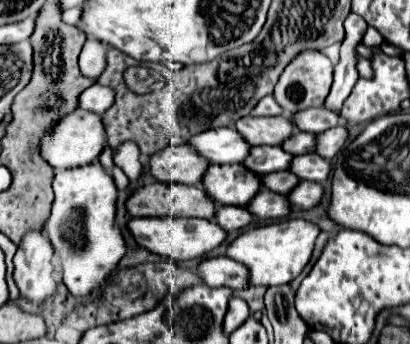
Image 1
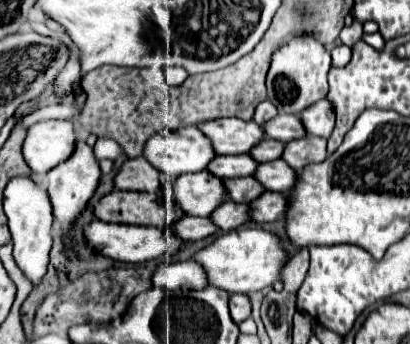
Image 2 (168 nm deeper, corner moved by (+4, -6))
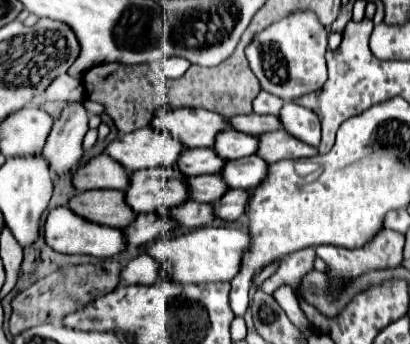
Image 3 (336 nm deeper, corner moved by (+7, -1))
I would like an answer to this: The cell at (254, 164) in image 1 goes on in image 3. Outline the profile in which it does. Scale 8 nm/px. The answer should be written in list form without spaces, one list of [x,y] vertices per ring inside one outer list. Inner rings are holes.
[[[184,149],[176,161],[176,169],[190,175],[206,175],[206,173],[218,173],[222,169],[224,161],[212,153],[212,149]]]

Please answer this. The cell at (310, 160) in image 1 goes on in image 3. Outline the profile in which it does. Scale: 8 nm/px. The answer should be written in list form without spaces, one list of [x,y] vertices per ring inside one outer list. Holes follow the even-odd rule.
[[[250,155],[250,157],[236,159],[236,161],[226,161],[218,175],[222,177],[222,181],[230,189],[250,191],[252,187],[256,187],[266,177],[266,167],[268,165],[264,161],[260,161],[260,157]]]

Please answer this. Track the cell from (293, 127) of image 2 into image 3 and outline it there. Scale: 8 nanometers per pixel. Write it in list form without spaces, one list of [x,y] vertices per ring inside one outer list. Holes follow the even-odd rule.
[[[256,113],[230,117],[228,125],[232,129],[240,129],[242,133],[248,133],[248,135],[260,135],[260,133],[266,133],[266,131],[280,129],[278,117],[274,117],[274,115],[256,115]]]

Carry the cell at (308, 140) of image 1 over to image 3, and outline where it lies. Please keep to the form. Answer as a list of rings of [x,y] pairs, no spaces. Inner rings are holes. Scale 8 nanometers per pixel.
[[[224,129],[216,135],[214,153],[220,159],[240,159],[256,153],[256,137],[240,133],[236,129]]]

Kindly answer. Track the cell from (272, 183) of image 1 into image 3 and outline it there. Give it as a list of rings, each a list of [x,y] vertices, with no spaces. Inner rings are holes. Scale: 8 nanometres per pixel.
[[[196,175],[196,177],[186,177],[186,187],[188,187],[188,199],[198,201],[198,203],[210,203],[216,201],[224,195],[228,189],[224,181],[220,181],[218,175]]]

